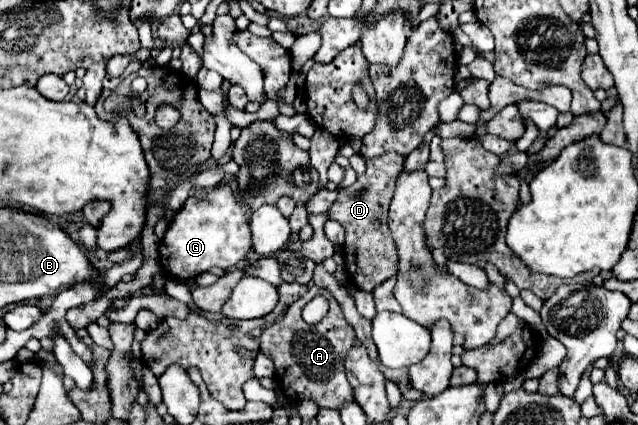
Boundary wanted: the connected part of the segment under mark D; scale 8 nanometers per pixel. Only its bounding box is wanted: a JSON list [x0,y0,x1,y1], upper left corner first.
[329,152,405,292]

